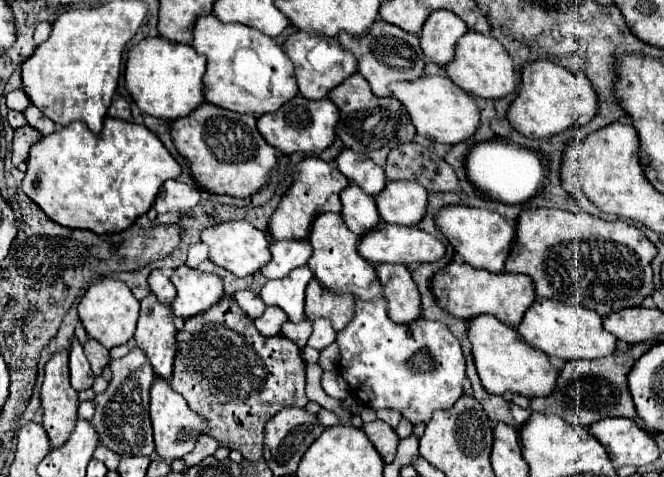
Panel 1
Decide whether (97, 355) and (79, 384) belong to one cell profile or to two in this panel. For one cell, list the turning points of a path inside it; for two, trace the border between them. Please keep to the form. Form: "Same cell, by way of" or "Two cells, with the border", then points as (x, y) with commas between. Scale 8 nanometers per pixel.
Two cells, with the border (83, 346), (84, 353), (88, 358), (90, 367), (92, 368), (92, 373), (95, 376)

